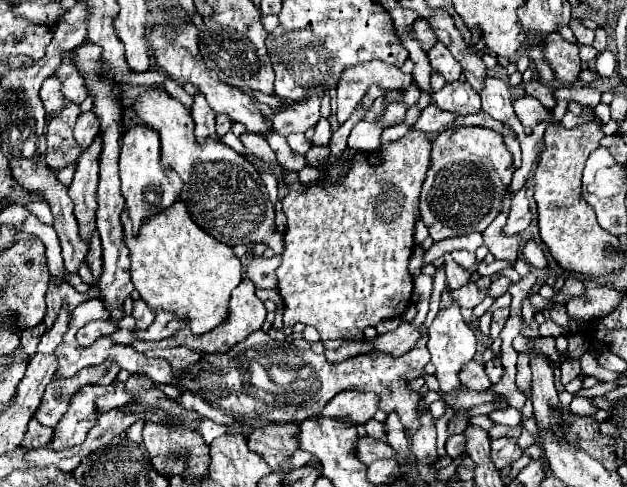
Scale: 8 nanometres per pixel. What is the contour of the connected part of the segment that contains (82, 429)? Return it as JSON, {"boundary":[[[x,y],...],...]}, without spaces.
{"boundary":[[[85,385],[85,387],[81,387],[73,395],[67,413],[61,417],[57,427],[53,427],[51,447],[55,451],[61,451],[61,449],[67,449],[67,447],[81,445],[85,441],[89,429],[95,423],[95,415],[97,415],[95,399],[111,393],[113,389],[115,389],[113,385],[107,385],[107,387]]]}

